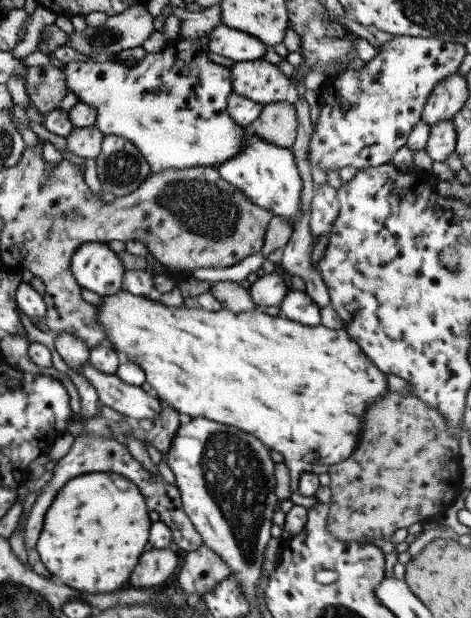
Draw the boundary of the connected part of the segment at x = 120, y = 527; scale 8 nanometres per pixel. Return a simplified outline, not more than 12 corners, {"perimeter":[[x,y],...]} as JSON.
{"perimeter":[[124,476],[69,480],[35,544],[83,592],[121,588],[149,516]]}

